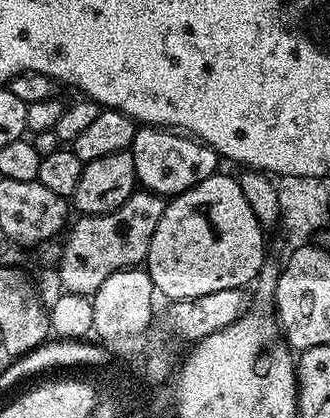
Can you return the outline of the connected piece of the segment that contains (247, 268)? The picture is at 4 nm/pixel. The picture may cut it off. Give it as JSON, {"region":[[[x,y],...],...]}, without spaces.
{"region":[[[218,174],[166,203],[163,218],[159,218],[159,226],[155,226],[155,238],[151,238],[147,271],[154,289],[160,295],[162,292],[169,302],[199,298],[199,294],[215,294],[215,290],[245,288],[261,274],[267,257],[265,236],[266,229],[255,218],[255,210],[247,206],[247,198],[243,198],[243,190],[237,185],[236,179],[232,175]]]}

